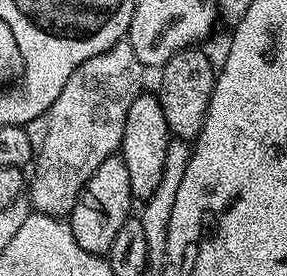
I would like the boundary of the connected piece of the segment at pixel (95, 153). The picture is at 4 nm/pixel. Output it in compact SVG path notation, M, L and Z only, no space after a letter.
M127 41L111 45L111 49L83 61L83 65L79 65L79 69L71 73L67 85L63 85L63 93L55 97L47 113L49 116L47 138L43 140L43 145L36 152L35 162L27 179L27 198L36 214L68 217L73 211L83 185L87 185L91 173L95 173L95 169L99 169L99 165L103 165L107 157L120 152L127 109L143 92L141 82L144 81L145 75L147 75L146 68L141 66L139 57L135 57Z

